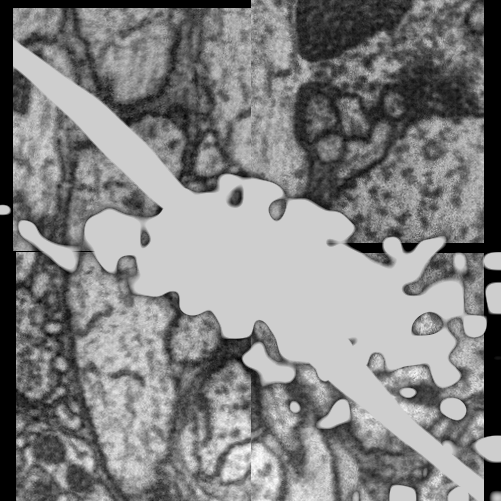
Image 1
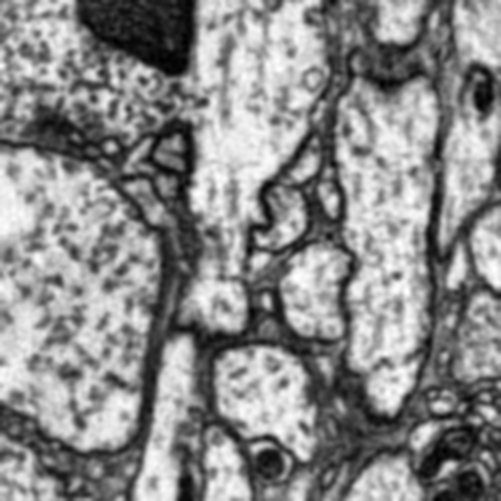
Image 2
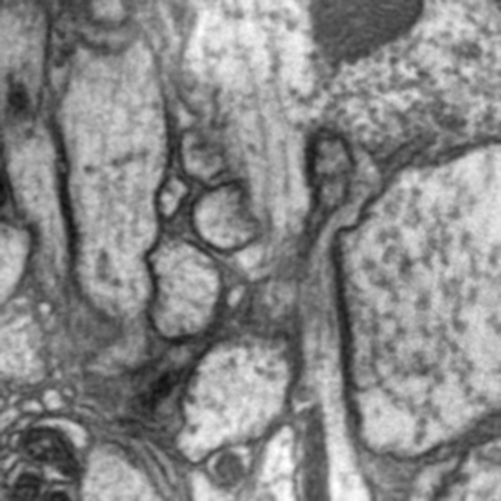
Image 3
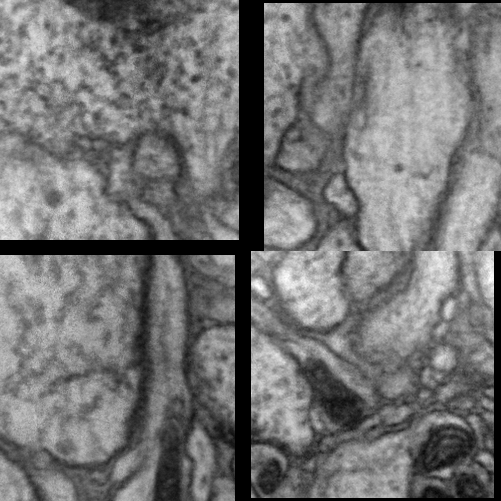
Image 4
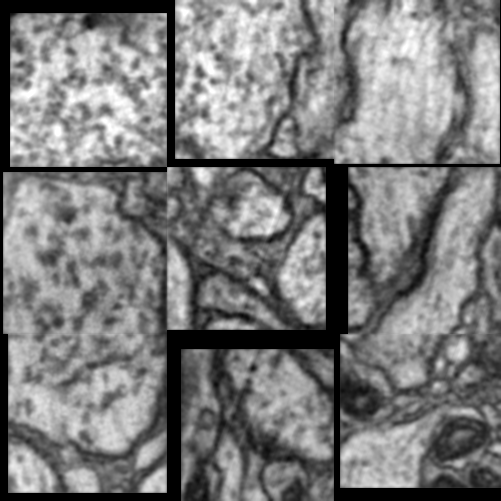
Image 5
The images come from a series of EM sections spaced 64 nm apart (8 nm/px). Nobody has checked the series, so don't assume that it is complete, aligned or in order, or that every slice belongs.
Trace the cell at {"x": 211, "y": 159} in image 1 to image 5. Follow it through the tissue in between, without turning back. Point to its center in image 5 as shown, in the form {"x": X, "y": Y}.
{"x": 284, "y": 147}

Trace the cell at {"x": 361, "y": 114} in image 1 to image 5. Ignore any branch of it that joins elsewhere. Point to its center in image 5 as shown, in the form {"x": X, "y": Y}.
{"x": 135, "y": 205}

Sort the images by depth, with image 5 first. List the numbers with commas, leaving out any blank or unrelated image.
5, 4, 3, 2, 1

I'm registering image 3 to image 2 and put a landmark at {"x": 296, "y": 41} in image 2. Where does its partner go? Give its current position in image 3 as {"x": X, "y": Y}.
{"x": 204, "y": 41}

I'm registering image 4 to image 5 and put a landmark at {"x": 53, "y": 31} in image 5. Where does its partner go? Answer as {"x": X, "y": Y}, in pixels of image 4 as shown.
{"x": 31, "y": 7}

